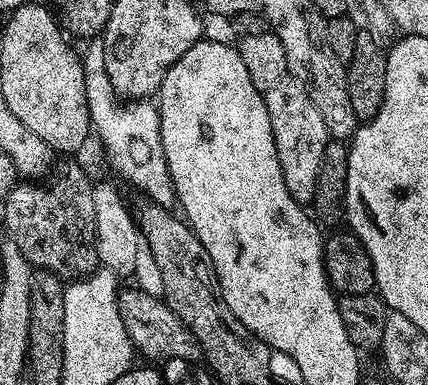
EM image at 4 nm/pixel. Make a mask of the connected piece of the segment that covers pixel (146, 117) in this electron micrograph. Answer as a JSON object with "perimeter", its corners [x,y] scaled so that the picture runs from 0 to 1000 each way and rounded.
{"perimeter":[[[238,106],[210,112],[203,132],[192,132],[189,158],[199,187],[199,244],[203,278],[213,304],[217,348],[241,366],[250,387],[250,410],[271,447],[297,473],[308,473],[325,494],[336,494],[341,512],[371,535],[397,538],[409,525],[409,491],[395,457],[395,436],[386,426],[386,400],[376,384],[376,327],[371,322],[371,281],[353,260],[290,260],[269,242],[264,218],[255,218],[255,187],[245,187],[245,145]]]}

